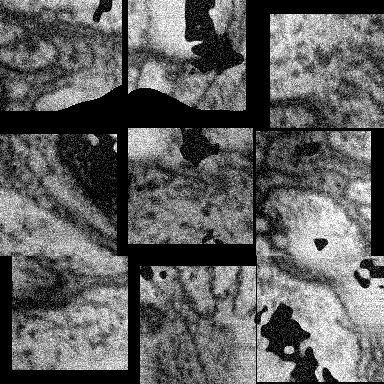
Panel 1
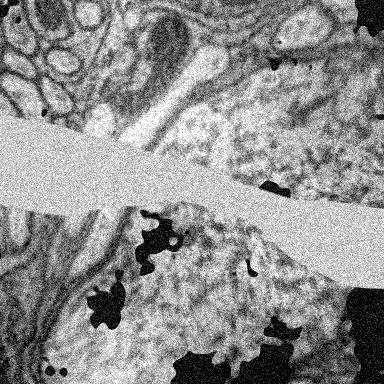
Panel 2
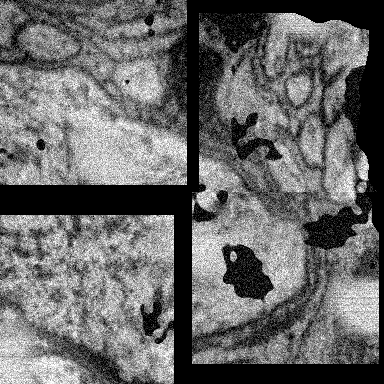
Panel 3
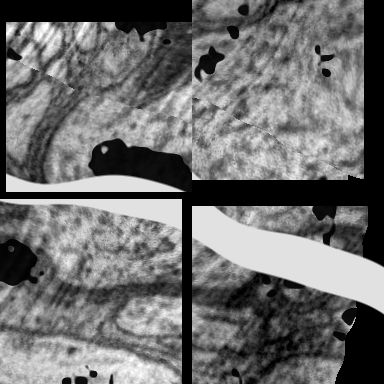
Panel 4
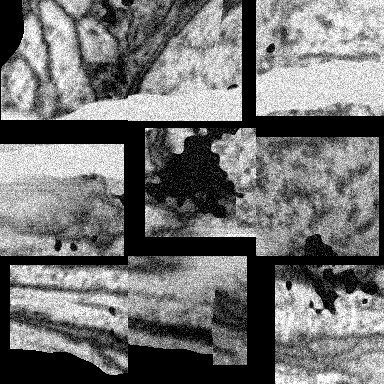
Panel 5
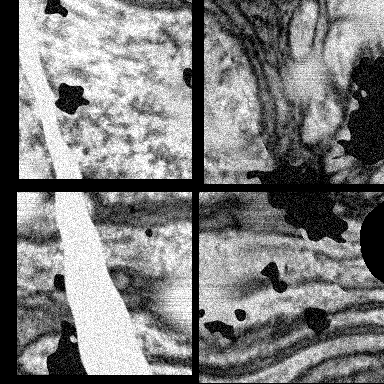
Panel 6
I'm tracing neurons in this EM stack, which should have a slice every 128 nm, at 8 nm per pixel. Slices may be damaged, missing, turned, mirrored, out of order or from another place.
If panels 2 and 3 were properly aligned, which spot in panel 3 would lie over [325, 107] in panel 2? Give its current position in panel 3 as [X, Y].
[27, 109]

